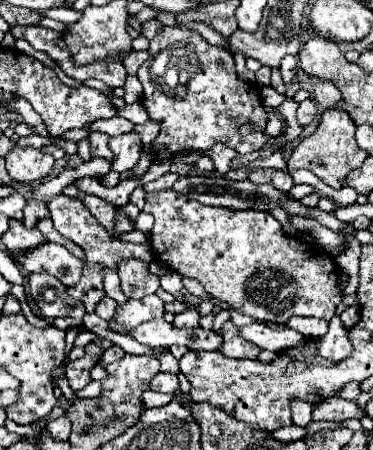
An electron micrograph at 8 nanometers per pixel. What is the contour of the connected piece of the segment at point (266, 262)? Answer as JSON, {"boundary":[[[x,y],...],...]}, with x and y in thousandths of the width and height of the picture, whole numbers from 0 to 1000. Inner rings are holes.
{"boundary":[[[461,420],[391,429],[391,473],[413,478],[413,504],[402,513],[402,549],[418,576],[493,616],[542,629],[563,660],[617,673],[633,691],[681,709],[761,718],[788,700],[890,709],[906,673],[917,669],[901,651],[906,598],[885,562],[858,544],[788,531],[756,509],[756,500],[713,469],[627,469],[601,460],[558,460],[483,433]]]}

